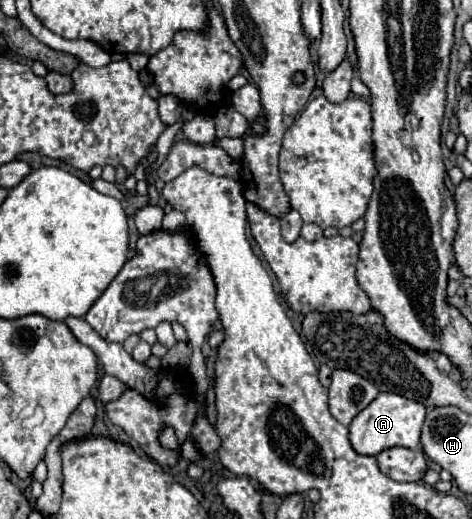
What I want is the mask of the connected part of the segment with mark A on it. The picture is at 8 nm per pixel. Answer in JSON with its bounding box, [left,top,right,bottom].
[350,393,426,455]

